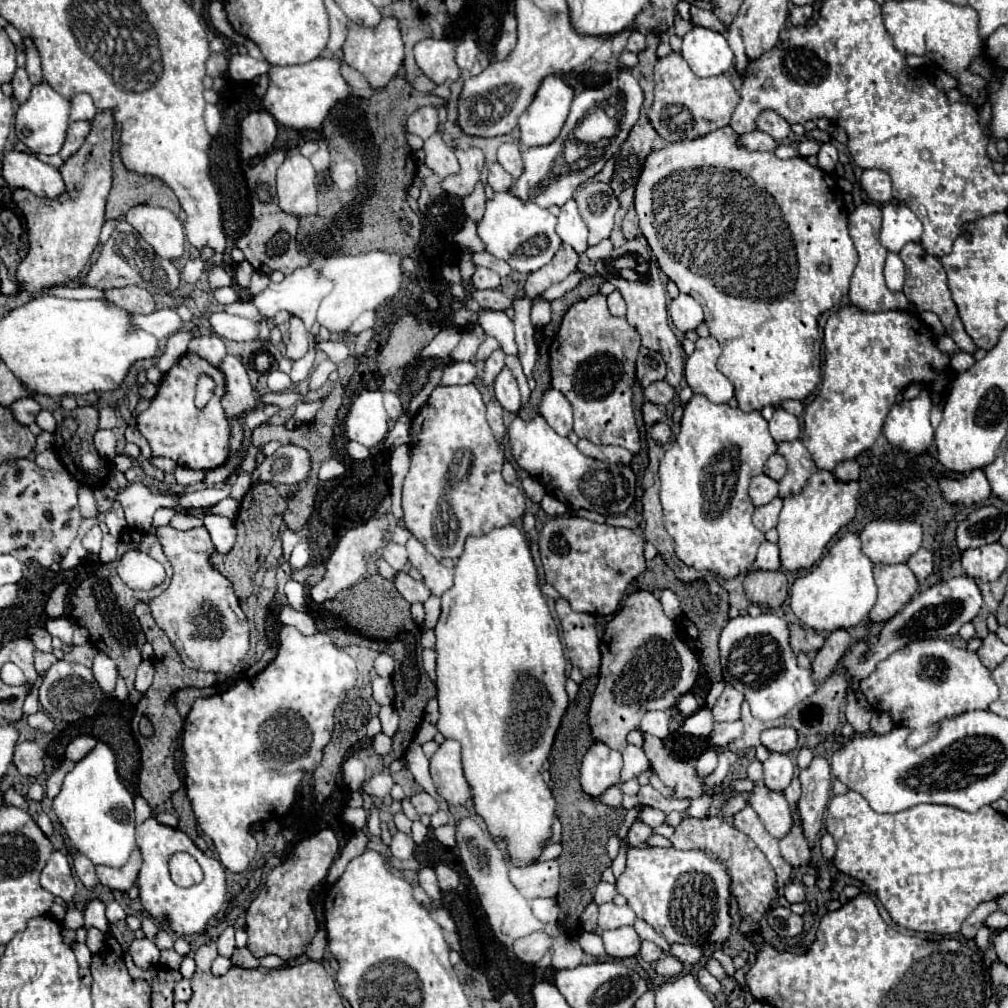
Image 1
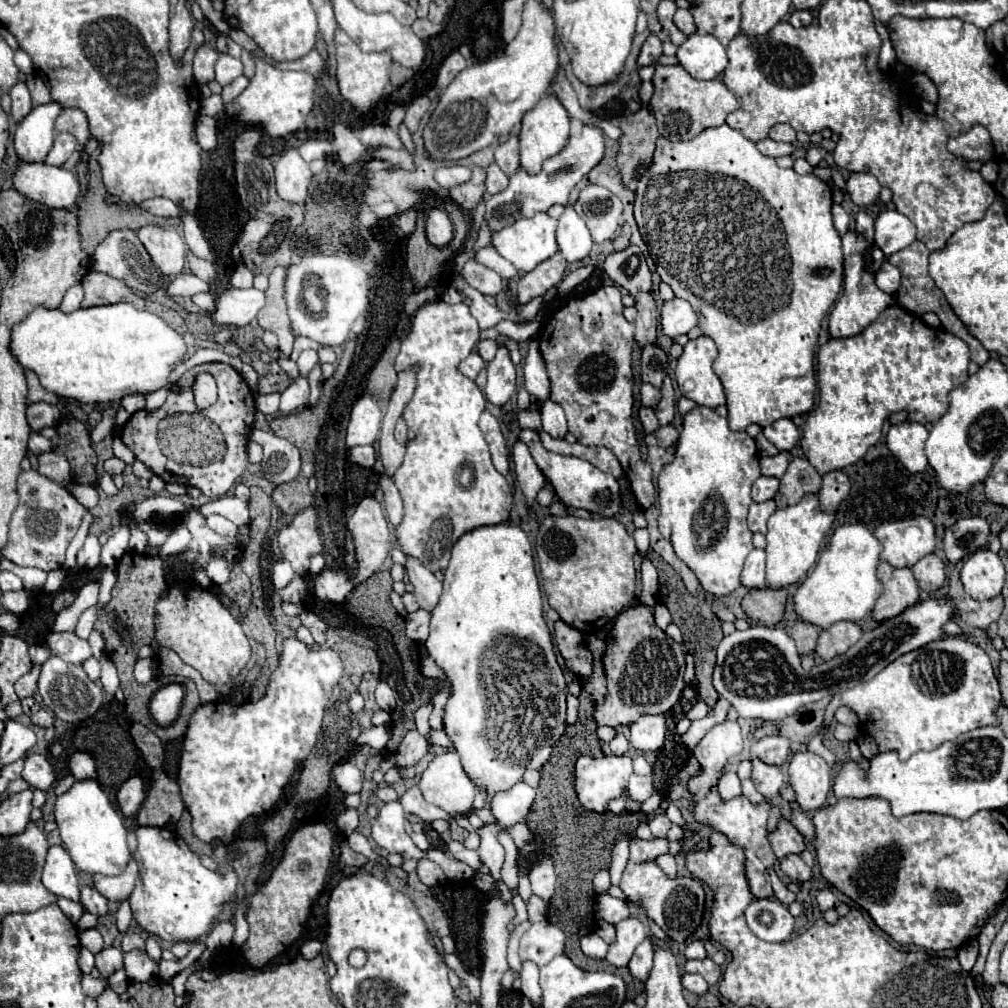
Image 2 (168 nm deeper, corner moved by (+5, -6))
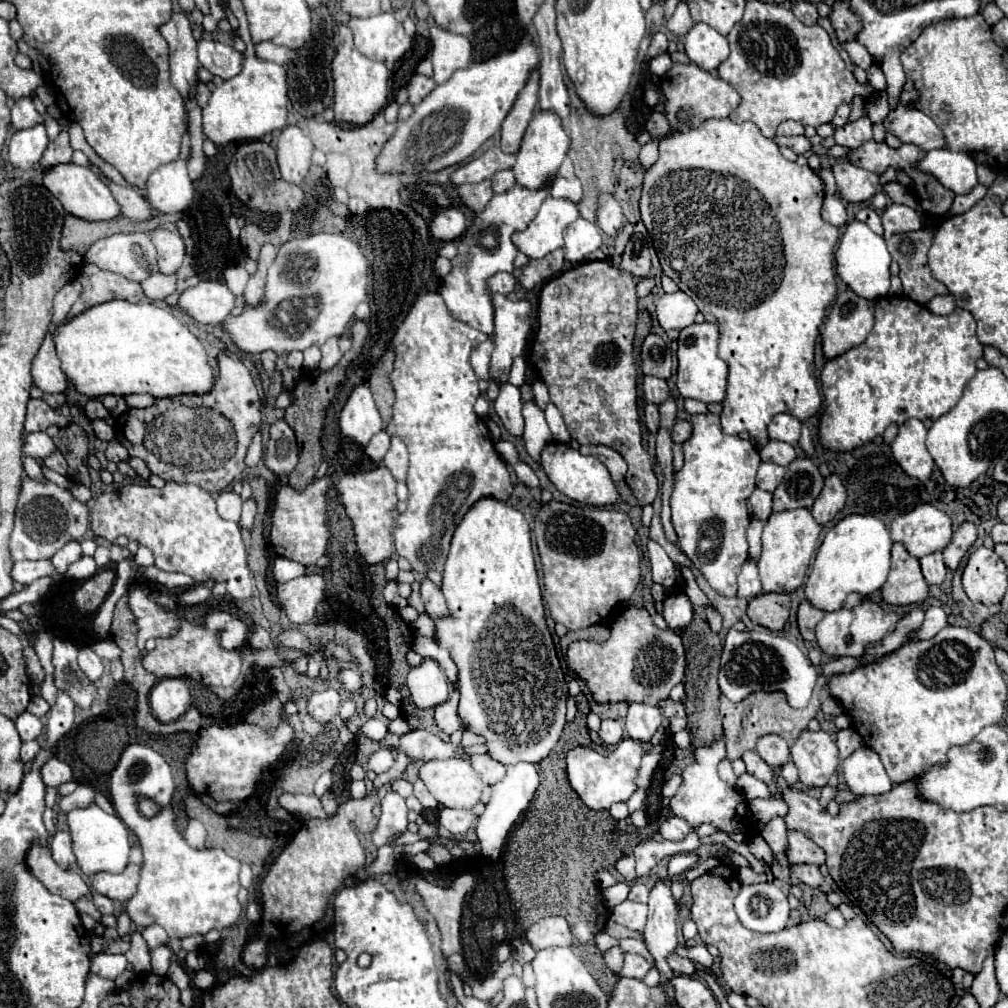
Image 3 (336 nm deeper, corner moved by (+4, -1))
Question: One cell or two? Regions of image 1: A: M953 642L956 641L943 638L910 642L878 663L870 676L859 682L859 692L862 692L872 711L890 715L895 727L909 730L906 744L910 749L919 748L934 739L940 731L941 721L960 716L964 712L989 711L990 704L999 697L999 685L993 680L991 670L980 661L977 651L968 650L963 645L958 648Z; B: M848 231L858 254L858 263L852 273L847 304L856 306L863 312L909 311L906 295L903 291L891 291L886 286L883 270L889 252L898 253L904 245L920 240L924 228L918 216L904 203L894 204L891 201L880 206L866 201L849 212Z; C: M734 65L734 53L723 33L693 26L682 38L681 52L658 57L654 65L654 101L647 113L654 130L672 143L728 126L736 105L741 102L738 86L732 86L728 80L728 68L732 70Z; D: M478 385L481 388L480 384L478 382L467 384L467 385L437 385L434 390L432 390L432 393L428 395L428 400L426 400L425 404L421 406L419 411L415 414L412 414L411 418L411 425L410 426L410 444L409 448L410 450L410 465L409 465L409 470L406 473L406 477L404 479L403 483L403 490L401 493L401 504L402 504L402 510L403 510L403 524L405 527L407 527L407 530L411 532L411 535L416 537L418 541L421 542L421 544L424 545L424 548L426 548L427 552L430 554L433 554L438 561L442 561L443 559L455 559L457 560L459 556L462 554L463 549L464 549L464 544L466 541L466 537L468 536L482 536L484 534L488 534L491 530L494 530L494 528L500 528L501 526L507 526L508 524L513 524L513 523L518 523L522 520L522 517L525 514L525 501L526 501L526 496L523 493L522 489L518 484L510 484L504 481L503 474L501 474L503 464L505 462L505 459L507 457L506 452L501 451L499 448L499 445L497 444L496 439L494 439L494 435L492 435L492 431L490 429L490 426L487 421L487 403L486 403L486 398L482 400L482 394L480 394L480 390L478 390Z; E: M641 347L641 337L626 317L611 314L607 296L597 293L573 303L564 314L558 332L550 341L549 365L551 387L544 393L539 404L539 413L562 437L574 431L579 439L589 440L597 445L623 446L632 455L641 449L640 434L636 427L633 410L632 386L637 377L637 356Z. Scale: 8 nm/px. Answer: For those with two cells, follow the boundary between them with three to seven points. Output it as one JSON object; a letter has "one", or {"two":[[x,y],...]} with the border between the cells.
{"A":"one","B":{"two":[[881,206],[878,239],[889,251]]},"C":{"two":[[680,52],[687,65],[700,77],[708,77],[720,73],[727,74]]},"D":"one","E":{"two":[[550,387],[557,389],[571,406],[573,430]]}}

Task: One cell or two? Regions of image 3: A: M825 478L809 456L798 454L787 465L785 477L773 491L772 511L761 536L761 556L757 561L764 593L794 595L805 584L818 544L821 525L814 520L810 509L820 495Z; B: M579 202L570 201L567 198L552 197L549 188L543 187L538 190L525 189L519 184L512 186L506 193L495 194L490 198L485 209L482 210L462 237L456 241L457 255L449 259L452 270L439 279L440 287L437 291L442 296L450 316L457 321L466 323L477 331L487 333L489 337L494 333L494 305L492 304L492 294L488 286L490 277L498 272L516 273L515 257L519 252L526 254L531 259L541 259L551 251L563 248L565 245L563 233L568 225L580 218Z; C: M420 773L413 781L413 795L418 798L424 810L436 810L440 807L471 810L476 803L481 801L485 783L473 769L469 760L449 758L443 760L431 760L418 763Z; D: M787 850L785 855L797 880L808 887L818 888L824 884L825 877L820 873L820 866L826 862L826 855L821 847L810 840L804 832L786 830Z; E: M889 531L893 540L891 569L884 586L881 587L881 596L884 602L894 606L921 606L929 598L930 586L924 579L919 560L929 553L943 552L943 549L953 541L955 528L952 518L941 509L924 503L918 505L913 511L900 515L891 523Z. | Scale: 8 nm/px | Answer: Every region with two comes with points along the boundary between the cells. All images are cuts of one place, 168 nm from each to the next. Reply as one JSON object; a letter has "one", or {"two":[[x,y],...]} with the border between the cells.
{"A":{"two":[[809,510],[800,507],[773,512]]},"B":{"two":[[549,194],[538,206],[536,214],[526,227],[511,238],[518,252]]},"C":{"two":[[418,776],[428,791],[440,806]]},"D":{"two":[[790,867],[801,863],[812,863],[819,867]]},"E":{"two":[[893,542],[901,542],[919,559]]}}

